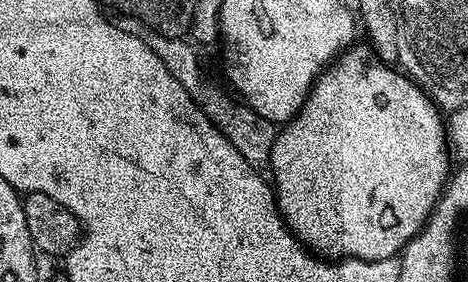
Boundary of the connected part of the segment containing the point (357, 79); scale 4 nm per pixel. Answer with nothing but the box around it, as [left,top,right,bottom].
[268,46,451,262]

